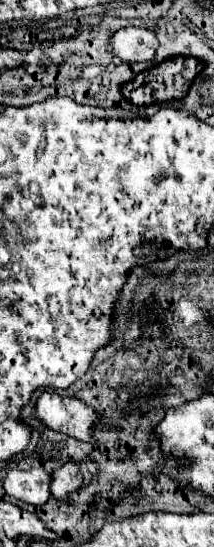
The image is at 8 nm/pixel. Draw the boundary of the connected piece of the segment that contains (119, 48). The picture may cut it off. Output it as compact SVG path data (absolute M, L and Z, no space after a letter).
M127 26L127 28L121 28L117 34L113 34L111 38L113 54L129 64L153 60L157 46L159 42L155 34L147 28Z

